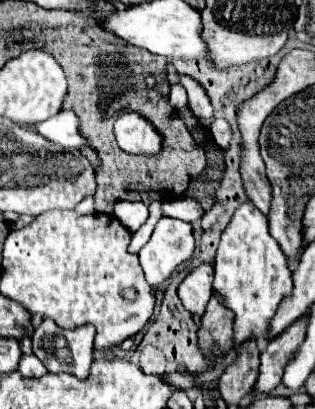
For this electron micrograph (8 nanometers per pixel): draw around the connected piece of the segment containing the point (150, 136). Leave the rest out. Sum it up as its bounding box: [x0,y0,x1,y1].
[114,113,162,155]

